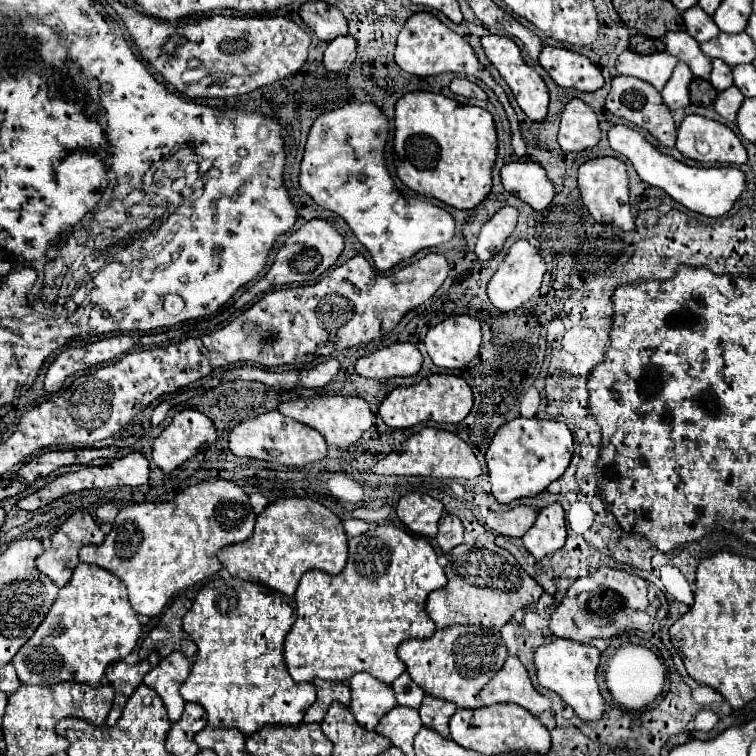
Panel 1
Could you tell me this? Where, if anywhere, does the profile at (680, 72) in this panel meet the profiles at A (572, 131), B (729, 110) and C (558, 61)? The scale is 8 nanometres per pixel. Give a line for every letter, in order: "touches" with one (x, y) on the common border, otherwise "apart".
A: apart
B: apart
C: apart

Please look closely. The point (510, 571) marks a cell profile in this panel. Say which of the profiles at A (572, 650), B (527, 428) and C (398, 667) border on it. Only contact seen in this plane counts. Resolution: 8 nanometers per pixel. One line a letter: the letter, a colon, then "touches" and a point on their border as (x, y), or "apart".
A: apart
B: apart
C: touches (432, 592)

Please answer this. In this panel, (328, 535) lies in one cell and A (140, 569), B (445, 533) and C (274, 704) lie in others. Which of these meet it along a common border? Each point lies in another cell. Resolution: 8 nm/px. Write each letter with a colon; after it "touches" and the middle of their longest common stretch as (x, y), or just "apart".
A: touches (235, 543)
B: apart
C: touches (262, 584)

